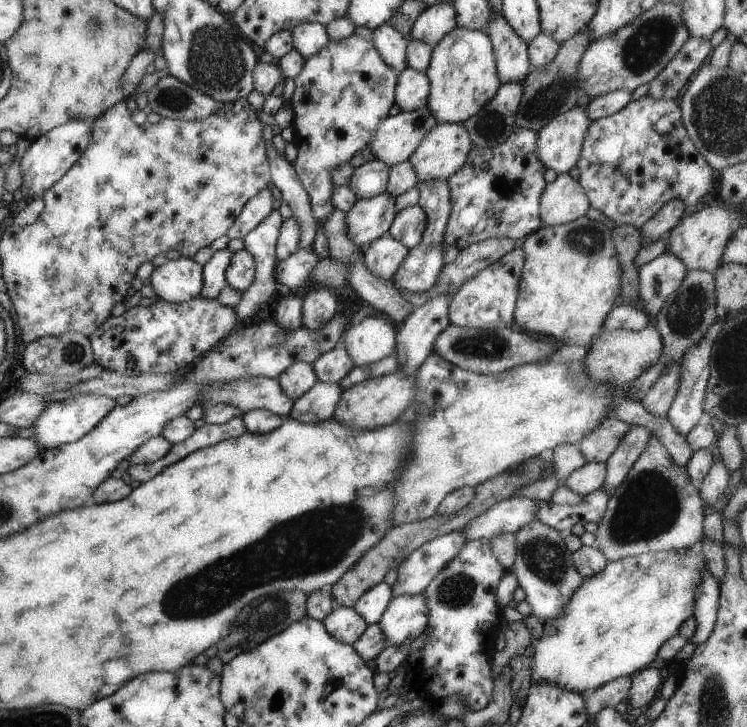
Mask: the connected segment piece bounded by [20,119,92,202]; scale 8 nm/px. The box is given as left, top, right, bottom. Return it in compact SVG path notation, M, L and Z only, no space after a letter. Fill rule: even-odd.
M72 119L70 122L49 130L46 134L31 141L31 145L22 156L20 168L23 174L21 186L25 190L25 199L28 202L35 198L42 198L43 194L59 178L72 168L72 165L81 157L86 150L92 134L92 121Z

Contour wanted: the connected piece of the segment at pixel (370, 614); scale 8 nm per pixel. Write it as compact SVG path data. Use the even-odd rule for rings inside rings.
M379 582L360 596L353 609L369 624L377 623L393 598L392 587Z

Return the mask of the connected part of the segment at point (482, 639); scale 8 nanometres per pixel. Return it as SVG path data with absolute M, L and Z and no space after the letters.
M489 539L466 541L456 556L436 574L432 582L423 590L429 608L428 624L424 646L421 648L424 660L424 674L430 676L430 683L424 683L422 690L432 692L431 700L442 702L444 698L459 694L472 711L482 710L490 702L494 679L491 660L496 652L495 640L499 627L503 624L503 610L497 601L497 588L505 568L494 556Z

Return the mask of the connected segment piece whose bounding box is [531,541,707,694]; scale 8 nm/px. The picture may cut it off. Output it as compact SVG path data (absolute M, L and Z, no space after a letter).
M700 541L687 548L684 554L678 554L678 551L648 551L608 561L604 570L585 578L574 590L560 616L543 622L542 636L531 640L534 647L531 682L544 681L567 691L586 694L614 679L632 677L642 669L657 664L657 652L662 644L679 631L687 618L693 616L695 588L701 583L706 566Z

